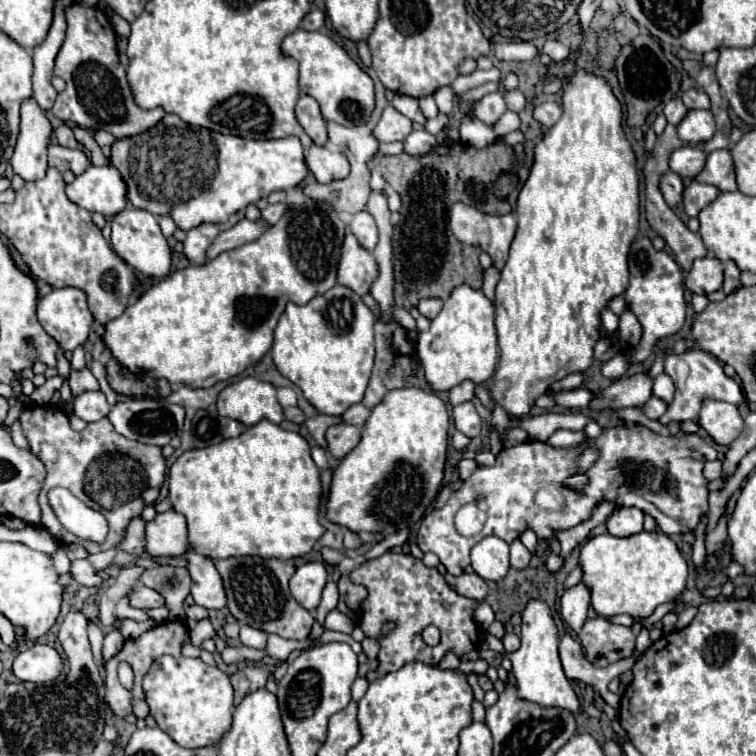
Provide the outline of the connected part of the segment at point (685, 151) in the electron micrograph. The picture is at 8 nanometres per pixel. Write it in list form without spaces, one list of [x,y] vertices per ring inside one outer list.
[[[684,145],[676,149],[670,157],[670,169],[678,173],[682,179],[694,179],[700,169],[704,169],[706,153],[694,145]]]

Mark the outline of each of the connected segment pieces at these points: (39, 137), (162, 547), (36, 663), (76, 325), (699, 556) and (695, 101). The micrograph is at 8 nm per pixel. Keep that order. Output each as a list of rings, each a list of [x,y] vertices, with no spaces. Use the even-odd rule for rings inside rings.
[[[34,97],[24,101],[20,107],[20,133],[10,165],[16,175],[24,181],[38,181],[44,177],[48,163],[48,143],[52,135],[52,125]]]
[[[168,509],[146,523],[146,551],[150,557],[178,557],[188,551],[186,517]]]
[[[34,643],[14,659],[14,675],[23,682],[50,685],[64,669],[62,657],[50,645]]]
[[[62,287],[62,289],[54,289],[52,293],[48,293],[46,297],[40,299],[38,303],[38,321],[44,327],[44,331],[54,337],[58,341],[58,345],[64,351],[74,351],[78,345],[82,345],[88,339],[90,333],[90,325],[94,323],[94,317],[88,309],[88,301],[86,301],[86,293],[82,289],[76,287]]]
[[[702,517],[698,529],[694,531],[696,533],[696,543],[692,547],[692,563],[694,563],[696,571],[702,571],[702,563],[706,559],[706,547],[704,547],[704,529],[706,529],[706,523],[708,523],[708,519]]]
[[[688,89],[684,95],[682,95],[682,101],[688,109],[708,109],[710,107],[710,101],[708,101],[708,95],[700,89]]]

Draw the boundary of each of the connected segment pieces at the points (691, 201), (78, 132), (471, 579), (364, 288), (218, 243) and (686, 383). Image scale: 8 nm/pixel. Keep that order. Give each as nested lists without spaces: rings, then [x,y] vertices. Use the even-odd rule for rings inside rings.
[[[692,181],[686,189],[684,189],[684,199],[682,199],[682,207],[686,209],[686,213],[690,217],[698,217],[698,213],[710,205],[722,191],[716,189],[714,185],[706,185],[706,183],[698,183]]]
[[[72,125],[72,131],[74,131],[74,137],[76,137],[76,141],[78,141],[78,143],[82,143],[84,147],[90,147],[92,155],[98,155],[98,165],[108,163],[108,161],[104,159],[102,151],[100,151],[100,147],[96,145],[96,141],[94,141],[94,137],[92,137],[92,133],[90,133],[90,131],[86,131],[86,129],[78,127],[78,125]]]
[[[446,573],[446,583],[460,595],[474,599],[474,601],[484,601],[488,595],[488,585],[482,577],[478,577],[476,573],[462,573],[458,577]]]
[[[346,233],[344,245],[342,245],[342,257],[338,265],[338,283],[350,287],[360,297],[366,295],[372,287],[372,281],[376,281],[378,265],[370,251],[366,251],[352,233]]]
[[[242,219],[238,221],[232,229],[220,233],[216,237],[216,241],[212,241],[212,245],[208,247],[208,253],[206,253],[206,259],[214,259],[218,257],[220,253],[224,251],[230,251],[230,249],[236,249],[248,241],[254,241],[258,239],[270,225],[262,223],[262,221],[248,221],[248,219]]]
[[[692,349],[692,351],[686,351],[682,355],[666,355],[666,373],[672,377],[674,385],[676,385],[676,395],[674,395],[674,401],[670,403],[668,411],[658,419],[662,425],[668,425],[670,421],[696,421],[698,419],[698,411],[700,411],[700,403],[704,397],[708,399],[718,399],[718,401],[726,401],[726,403],[732,403],[732,405],[744,405],[746,403],[746,397],[740,389],[740,385],[728,377],[720,365],[720,361],[706,353],[706,351],[700,351],[700,349]],[[676,361],[680,363],[686,363],[686,373],[678,373],[676,371]]]

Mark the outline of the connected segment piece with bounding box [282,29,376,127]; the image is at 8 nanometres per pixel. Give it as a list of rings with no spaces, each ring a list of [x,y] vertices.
[[[296,29],[284,39],[282,51],[300,63],[300,89],[302,93],[312,95],[320,103],[320,109],[326,121],[336,121],[344,127],[364,125],[370,121],[370,115],[376,105],[374,81],[326,33]]]

